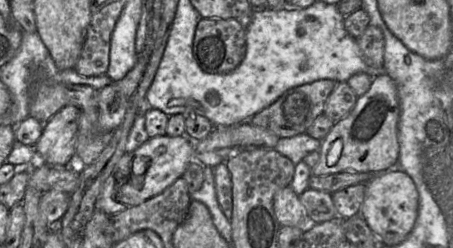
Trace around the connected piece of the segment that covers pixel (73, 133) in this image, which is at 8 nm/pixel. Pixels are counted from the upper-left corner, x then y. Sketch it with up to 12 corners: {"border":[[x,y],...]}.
{"border":[[67,105],[43,124],[35,150],[66,166],[76,151],[80,113]]}

